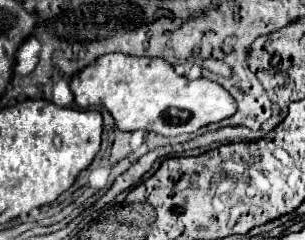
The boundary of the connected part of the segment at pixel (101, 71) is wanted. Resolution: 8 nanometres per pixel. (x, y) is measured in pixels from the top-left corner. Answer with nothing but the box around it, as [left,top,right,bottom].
[69,54,237,136]

